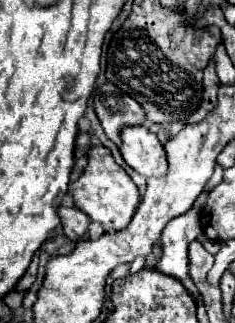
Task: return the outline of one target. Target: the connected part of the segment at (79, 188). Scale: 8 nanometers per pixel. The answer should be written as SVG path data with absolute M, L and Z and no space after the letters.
M93 145L87 153L89 163L83 171L83 175L71 183L71 195L75 199L75 205L87 213L93 221L99 221L105 231L121 231L129 225L137 205L139 205L139 189L131 181L131 177L125 173L123 167L119 167L111 155L111 151L103 145Z

